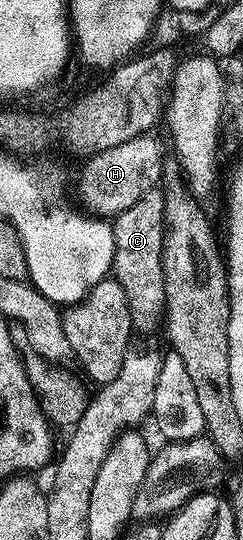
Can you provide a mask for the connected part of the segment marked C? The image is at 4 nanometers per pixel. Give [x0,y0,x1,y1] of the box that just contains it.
[111,187,166,324]

